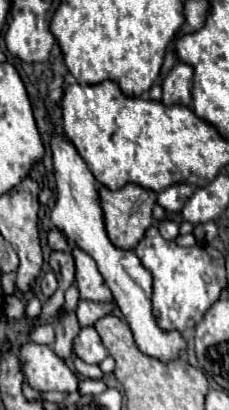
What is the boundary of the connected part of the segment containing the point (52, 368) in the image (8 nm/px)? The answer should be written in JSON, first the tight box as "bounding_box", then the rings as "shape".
{"bounding_box":[19,342,77,394],"shape":[[[27,342],[19,350],[19,360],[25,380],[33,390],[61,394],[77,390],[77,374],[53,352],[51,346]]]}

